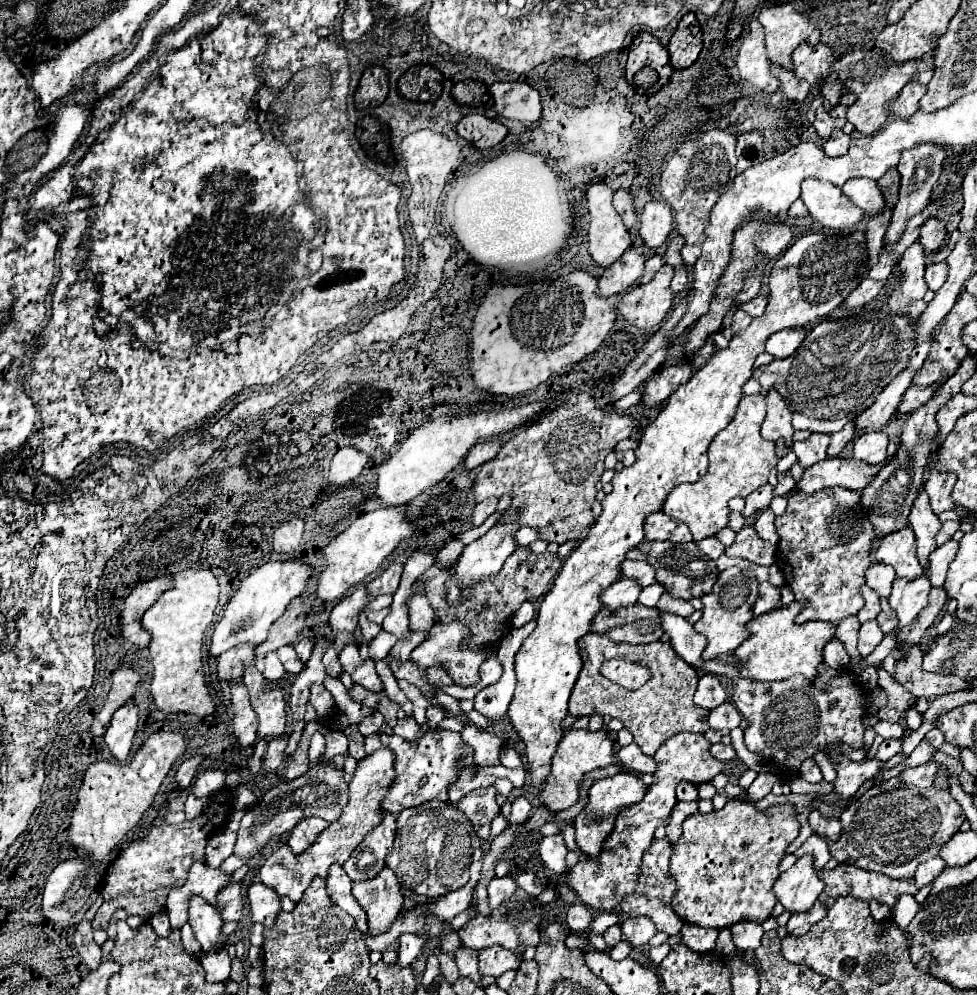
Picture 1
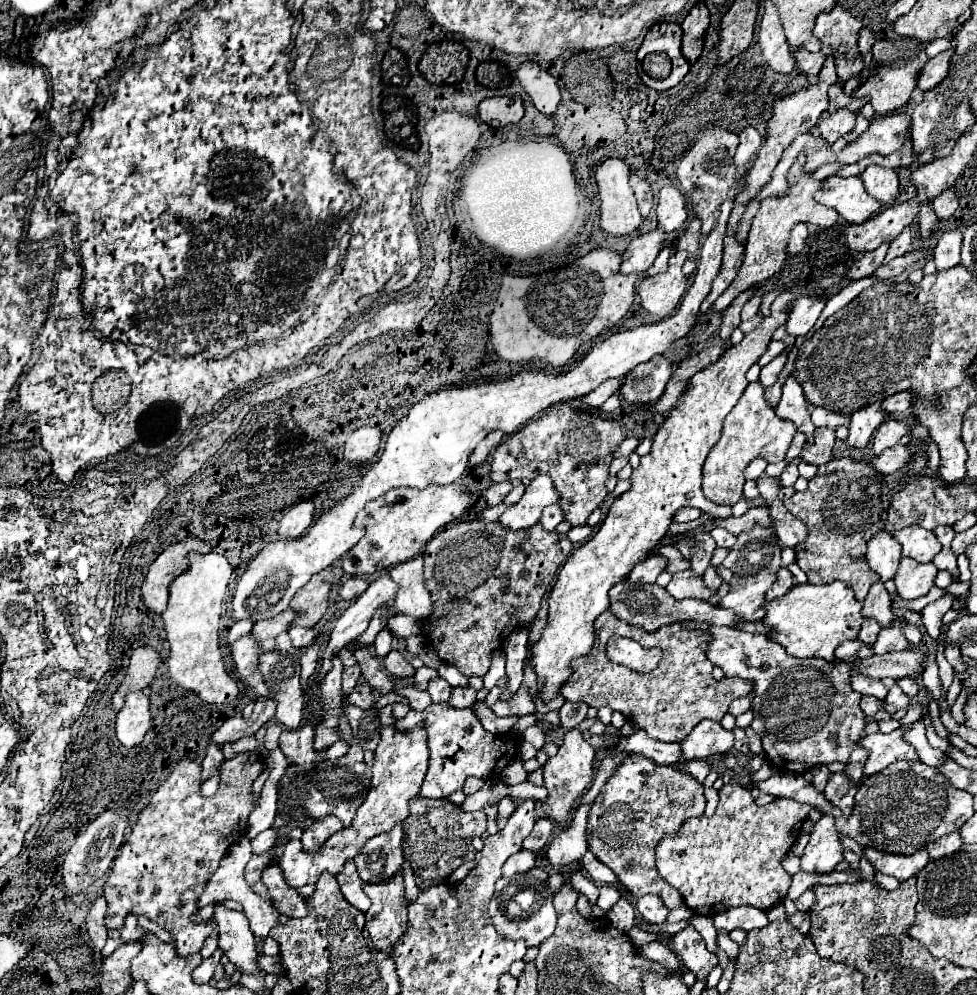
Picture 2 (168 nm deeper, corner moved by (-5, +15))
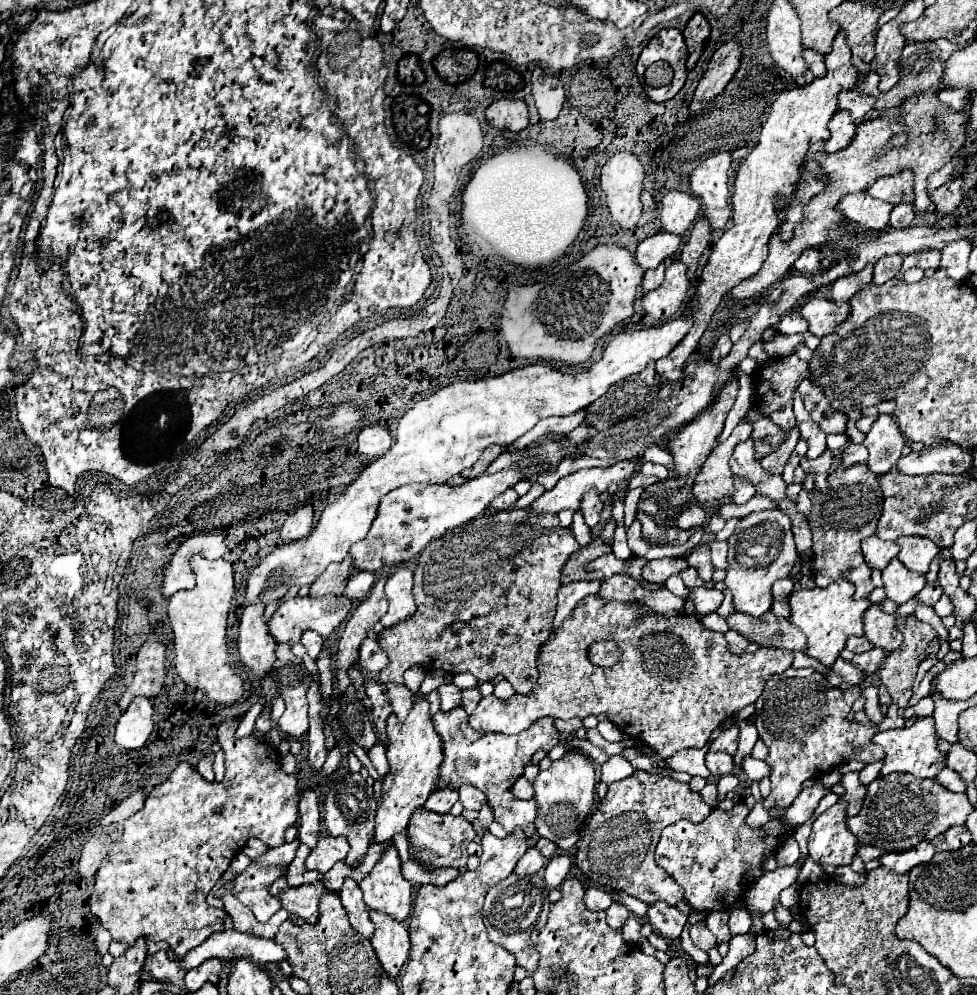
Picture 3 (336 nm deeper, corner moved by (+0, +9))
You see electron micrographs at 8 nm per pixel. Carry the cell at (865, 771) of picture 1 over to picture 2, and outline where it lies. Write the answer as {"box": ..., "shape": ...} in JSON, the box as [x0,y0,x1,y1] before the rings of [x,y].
{"box":[860,727,918,775],"shape":[[[898,727],[892,733],[874,733],[862,739],[860,745],[864,745],[870,751],[870,757],[864,765],[864,775],[874,775],[882,769],[886,769],[894,761],[918,761],[916,749],[904,739],[906,727]]]}

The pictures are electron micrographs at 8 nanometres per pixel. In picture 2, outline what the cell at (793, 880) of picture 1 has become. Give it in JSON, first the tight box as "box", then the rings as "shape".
{"box":[802,815,844,873],"shape":[[[822,815],[810,833],[802,857],[802,871],[830,873],[844,859],[844,847],[840,843],[840,833],[834,827],[832,815]]]}

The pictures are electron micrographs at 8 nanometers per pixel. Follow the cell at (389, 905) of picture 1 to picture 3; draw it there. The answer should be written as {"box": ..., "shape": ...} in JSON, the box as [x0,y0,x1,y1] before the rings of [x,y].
{"box":[369,911,409,979],"shape":[[[369,911],[369,919],[375,925],[371,945],[391,979],[397,977],[401,965],[407,961],[409,953],[409,933],[405,923],[391,919],[389,915]]]}

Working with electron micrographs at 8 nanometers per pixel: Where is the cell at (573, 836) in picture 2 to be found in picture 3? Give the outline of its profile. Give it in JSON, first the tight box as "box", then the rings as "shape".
{"box":[545,855,571,889],"shape":[[[555,855],[555,857],[551,857],[547,861],[547,867],[545,867],[545,883],[551,889],[559,887],[565,881],[569,869],[571,869],[571,857],[569,855]]]}

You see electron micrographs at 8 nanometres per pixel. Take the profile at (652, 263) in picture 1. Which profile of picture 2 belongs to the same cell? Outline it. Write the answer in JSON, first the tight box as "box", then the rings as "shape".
{"box":[646,249,670,275],"shape":[[[662,249],[660,255],[656,257],[654,265],[646,271],[648,275],[658,275],[658,273],[664,273],[668,269],[668,257],[670,257],[670,249]]]}

